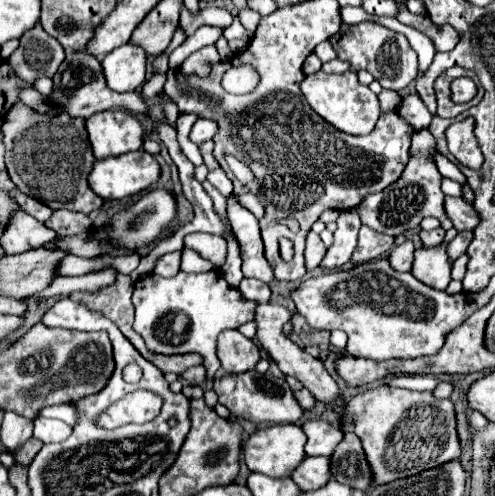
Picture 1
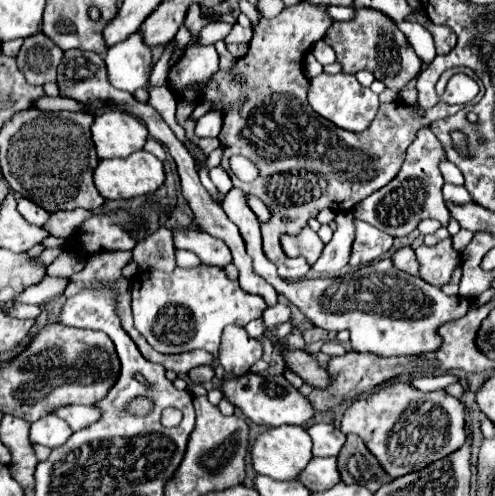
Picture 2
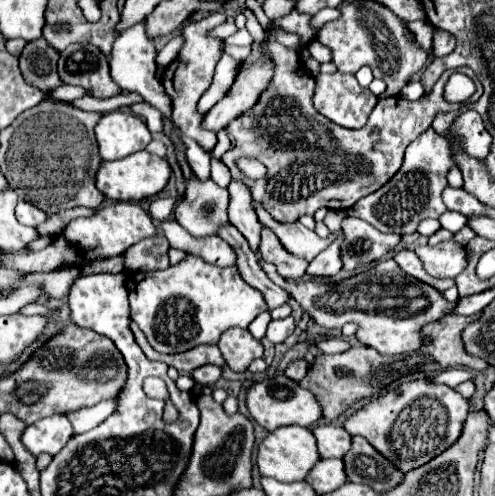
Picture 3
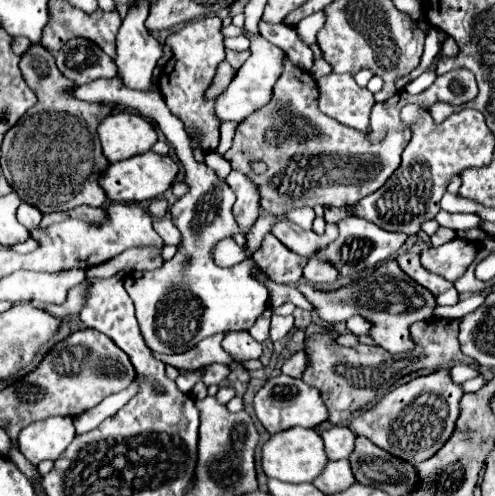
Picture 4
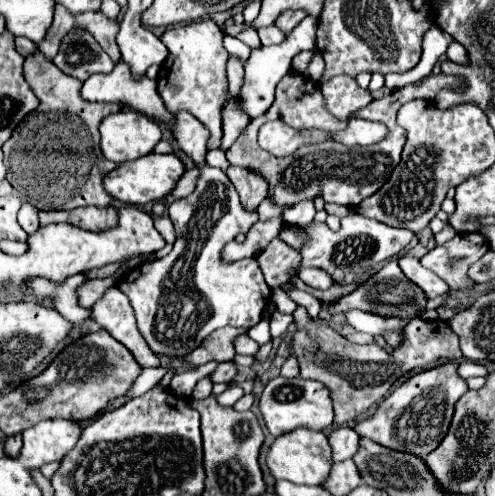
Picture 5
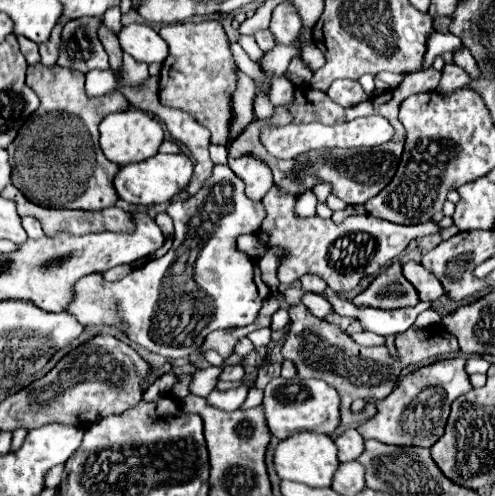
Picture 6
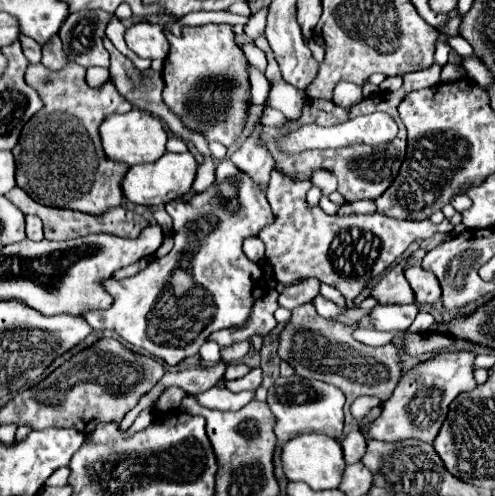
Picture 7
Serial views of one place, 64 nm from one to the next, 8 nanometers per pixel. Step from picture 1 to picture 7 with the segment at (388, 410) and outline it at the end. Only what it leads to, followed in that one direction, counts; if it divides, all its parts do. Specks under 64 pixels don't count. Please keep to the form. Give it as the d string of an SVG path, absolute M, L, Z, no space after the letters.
M470 350L440 352L434 358L416 364L410 372L402 374L400 382L394 388L394 394L382 404L382 414L370 424L368 438L386 440L386 442L418 438L422 442L434 442L448 414L448 404L460 392L476 388L474 358L476 354Z

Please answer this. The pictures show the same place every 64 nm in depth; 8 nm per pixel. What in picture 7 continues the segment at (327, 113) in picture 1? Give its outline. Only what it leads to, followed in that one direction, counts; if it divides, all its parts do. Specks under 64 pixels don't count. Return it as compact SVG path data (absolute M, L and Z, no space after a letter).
M342 82L334 88L334 104L342 106L342 108L352 108L354 104L358 104L360 100L364 98L362 94L362 88L356 86L356 84L350 84L350 82Z

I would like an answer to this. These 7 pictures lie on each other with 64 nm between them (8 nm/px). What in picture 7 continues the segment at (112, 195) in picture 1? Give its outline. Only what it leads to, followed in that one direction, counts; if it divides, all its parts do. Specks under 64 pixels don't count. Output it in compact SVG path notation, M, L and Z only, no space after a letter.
M166 152L158 162L132 166L132 168L128 170L128 174L124 176L124 182L122 182L124 196L126 196L130 202L142 204L142 206L168 204L168 202L172 202L172 200L184 196L186 192L190 192L192 182L194 182L194 178L196 178L196 168L198 168L198 162L194 160L194 156L192 156L190 152L186 152L186 154Z

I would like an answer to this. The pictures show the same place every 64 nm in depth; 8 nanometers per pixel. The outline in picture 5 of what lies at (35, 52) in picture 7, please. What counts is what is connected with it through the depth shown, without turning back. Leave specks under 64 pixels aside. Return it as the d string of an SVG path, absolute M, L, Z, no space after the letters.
M16 38L16 50L18 50L24 58L28 58L28 56L32 56L38 48L36 48L36 44L34 44L32 40L28 40L28 38Z

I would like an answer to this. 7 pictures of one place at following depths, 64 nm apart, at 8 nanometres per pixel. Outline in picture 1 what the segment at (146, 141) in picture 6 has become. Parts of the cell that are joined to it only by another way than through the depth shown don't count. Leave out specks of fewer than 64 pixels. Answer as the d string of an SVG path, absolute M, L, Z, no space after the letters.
M126 110L98 112L86 120L86 130L96 158L140 150L146 136L138 118Z

